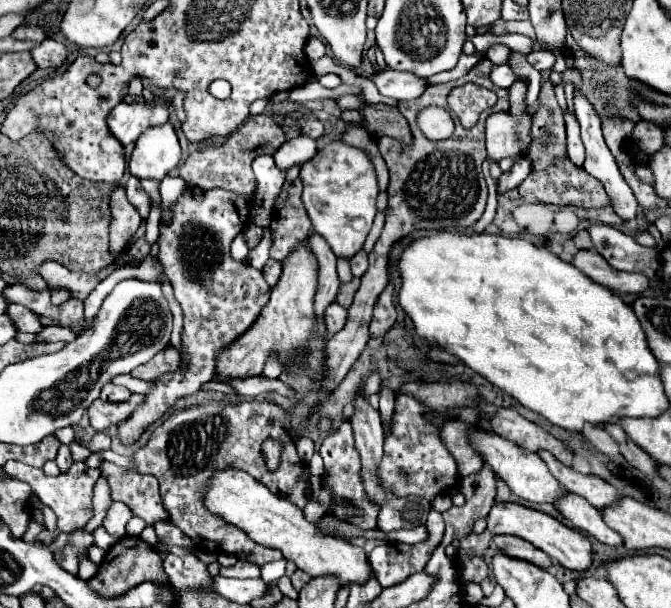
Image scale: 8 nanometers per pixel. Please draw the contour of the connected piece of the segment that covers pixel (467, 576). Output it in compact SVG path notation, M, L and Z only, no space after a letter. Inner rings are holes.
M470 533L460 541L457 559L460 561L460 583L480 583L488 576L489 566L484 557L492 541L492 533Z

